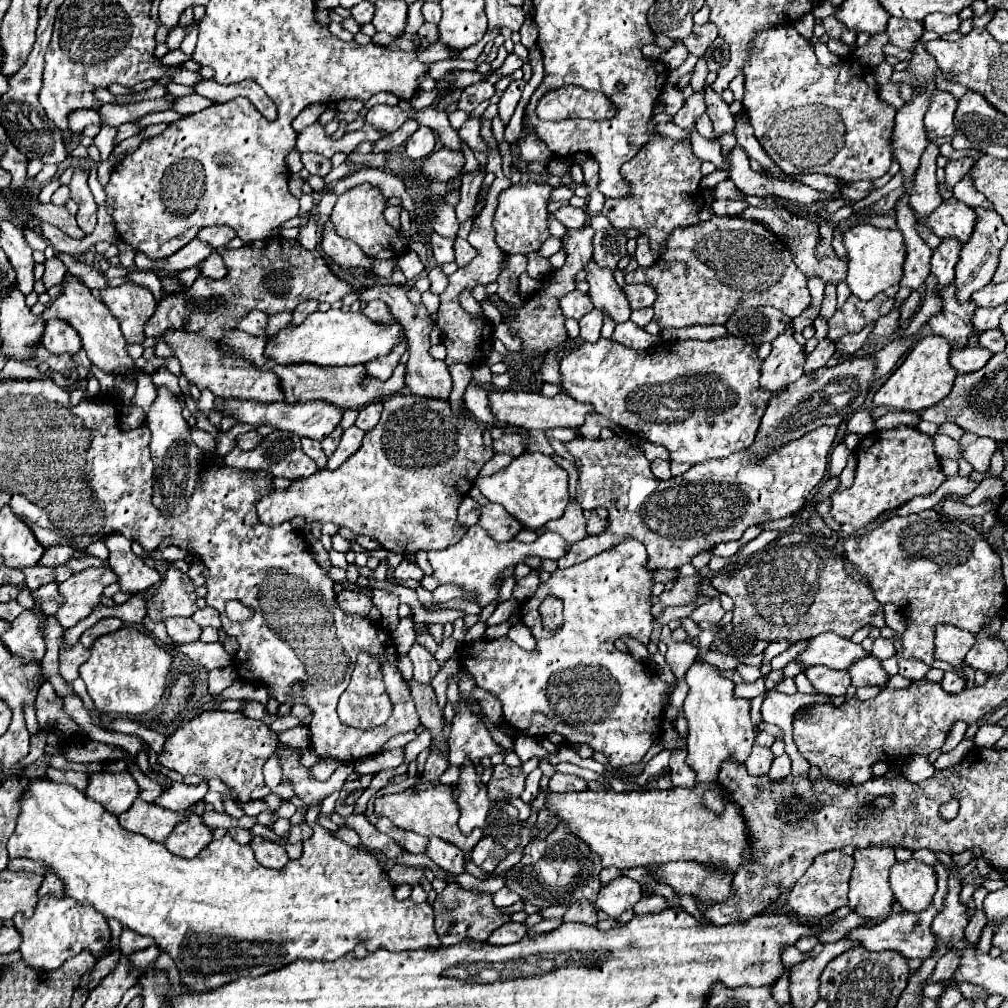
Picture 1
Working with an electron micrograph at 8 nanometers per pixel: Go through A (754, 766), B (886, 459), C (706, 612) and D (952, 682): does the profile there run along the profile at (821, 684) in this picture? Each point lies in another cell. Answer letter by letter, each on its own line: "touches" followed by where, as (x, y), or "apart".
A: apart
B: apart
C: apart
D: apart

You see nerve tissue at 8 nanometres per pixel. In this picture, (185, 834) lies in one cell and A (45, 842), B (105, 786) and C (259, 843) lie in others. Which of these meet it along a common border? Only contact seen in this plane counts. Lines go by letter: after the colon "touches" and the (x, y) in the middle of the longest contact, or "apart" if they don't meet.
A: touches (185, 857)
B: apart
C: apart

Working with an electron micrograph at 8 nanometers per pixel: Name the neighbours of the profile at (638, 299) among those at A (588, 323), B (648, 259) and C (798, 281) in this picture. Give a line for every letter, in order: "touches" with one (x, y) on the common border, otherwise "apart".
A: apart
B: apart
C: touches (647, 285)

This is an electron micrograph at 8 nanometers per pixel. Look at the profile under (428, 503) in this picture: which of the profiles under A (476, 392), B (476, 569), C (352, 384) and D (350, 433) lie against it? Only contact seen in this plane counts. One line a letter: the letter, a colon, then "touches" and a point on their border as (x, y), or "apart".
A: touches (476, 419)
B: touches (451, 544)
C: touches (392, 395)
D: touches (349, 456)

